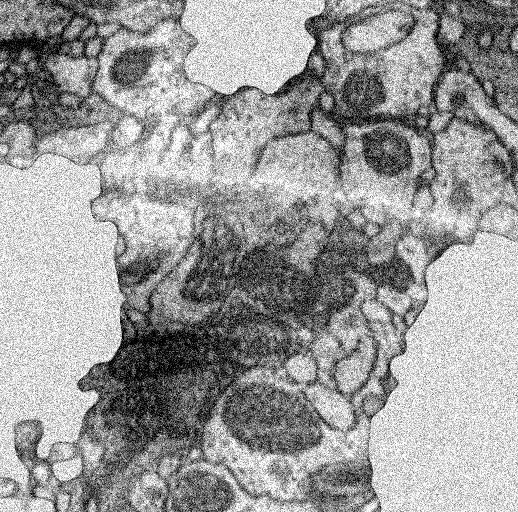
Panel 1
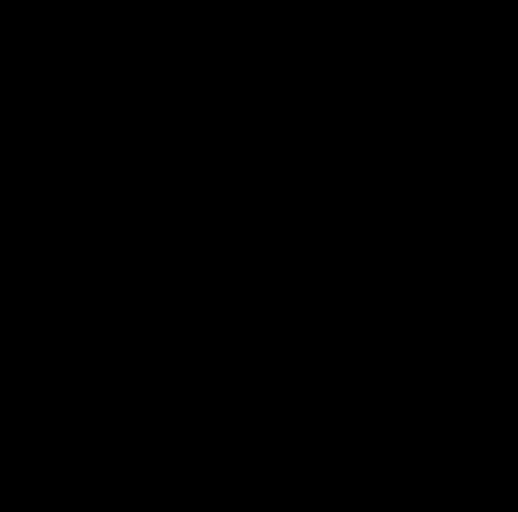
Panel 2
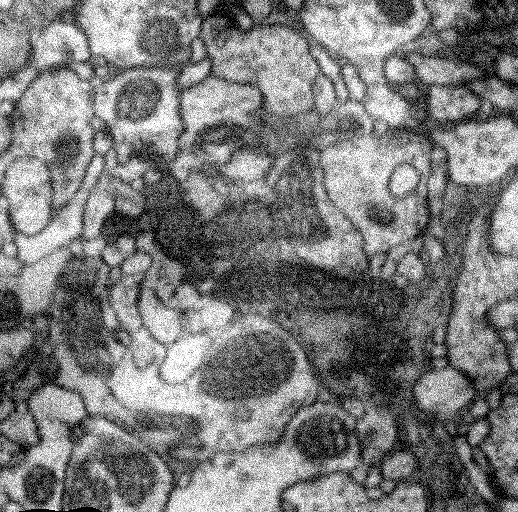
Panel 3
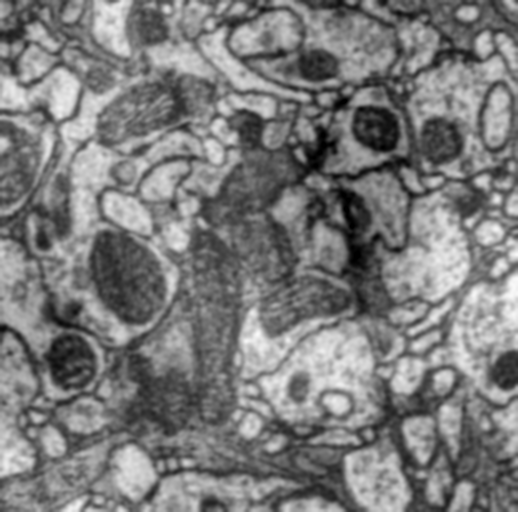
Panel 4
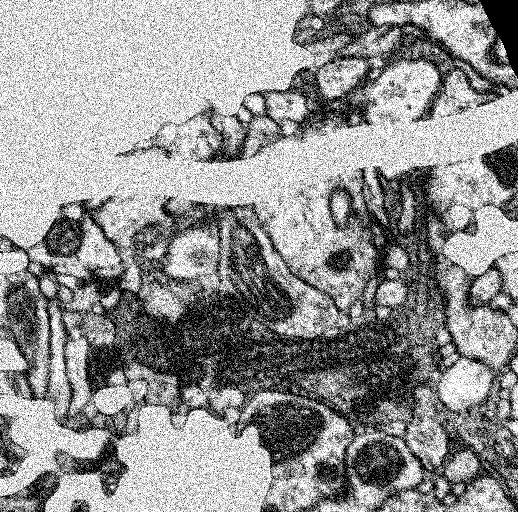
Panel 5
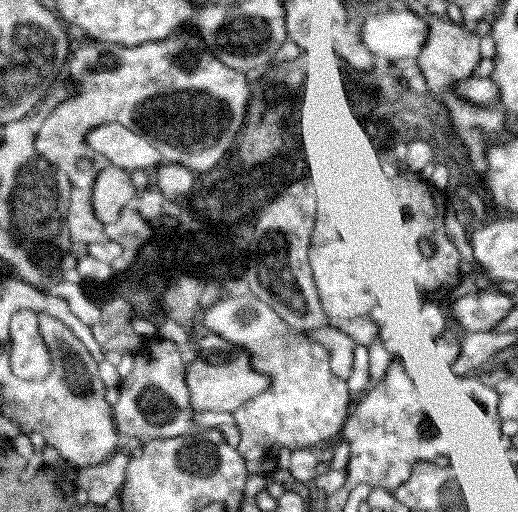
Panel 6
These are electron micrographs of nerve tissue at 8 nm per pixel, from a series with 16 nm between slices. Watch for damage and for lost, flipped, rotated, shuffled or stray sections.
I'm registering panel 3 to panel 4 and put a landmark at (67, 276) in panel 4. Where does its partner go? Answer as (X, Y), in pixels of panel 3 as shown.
(236, 427)

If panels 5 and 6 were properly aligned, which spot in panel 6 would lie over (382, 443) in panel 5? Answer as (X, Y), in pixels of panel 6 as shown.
(263, 48)

